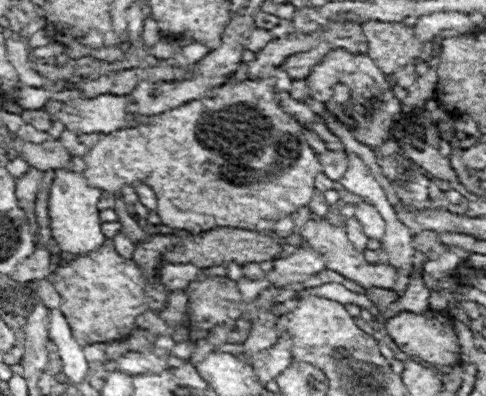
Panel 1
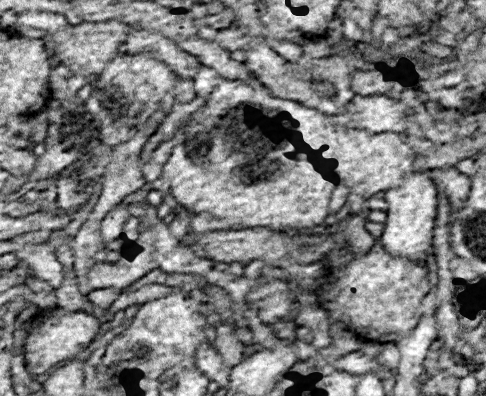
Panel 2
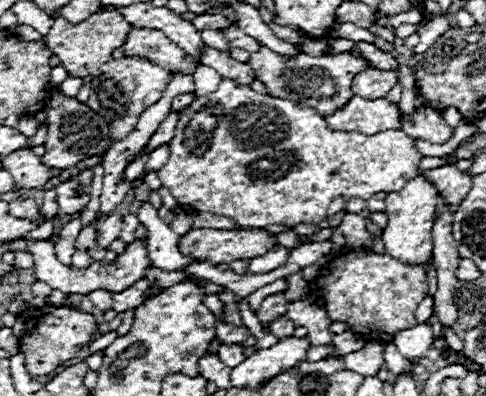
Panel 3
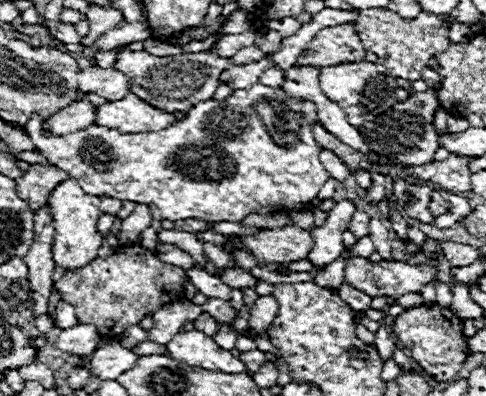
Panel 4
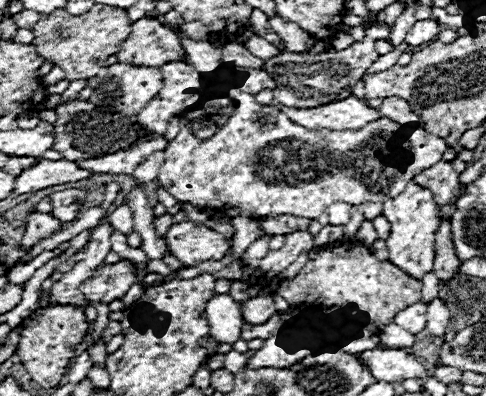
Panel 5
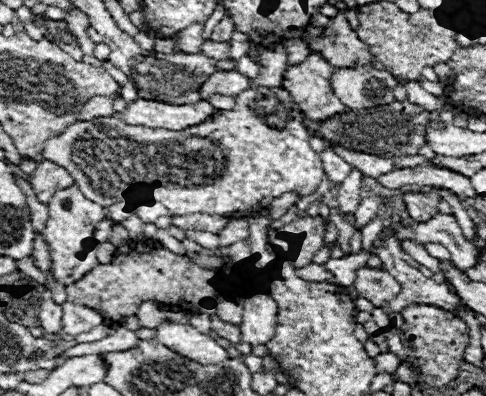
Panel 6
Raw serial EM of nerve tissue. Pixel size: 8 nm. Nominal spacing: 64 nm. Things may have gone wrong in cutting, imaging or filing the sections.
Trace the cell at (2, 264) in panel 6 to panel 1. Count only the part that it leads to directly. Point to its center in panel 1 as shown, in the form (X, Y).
(39, 267)

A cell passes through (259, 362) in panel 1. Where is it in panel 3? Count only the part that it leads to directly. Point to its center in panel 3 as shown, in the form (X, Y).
(209, 365)

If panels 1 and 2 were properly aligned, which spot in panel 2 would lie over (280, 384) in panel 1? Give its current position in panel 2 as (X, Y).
(205, 384)

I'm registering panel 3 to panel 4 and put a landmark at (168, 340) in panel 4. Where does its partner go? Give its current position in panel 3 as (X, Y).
(317, 340)

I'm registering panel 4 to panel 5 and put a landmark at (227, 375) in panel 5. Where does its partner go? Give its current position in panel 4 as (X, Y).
(258, 375)

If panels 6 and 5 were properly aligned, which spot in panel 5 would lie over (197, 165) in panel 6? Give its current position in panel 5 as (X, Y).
(288, 165)

